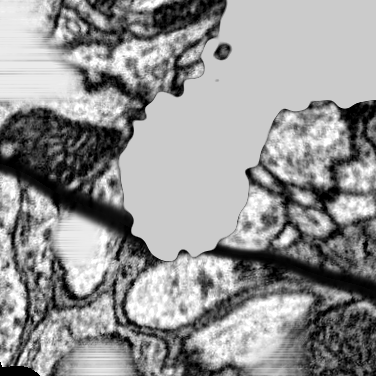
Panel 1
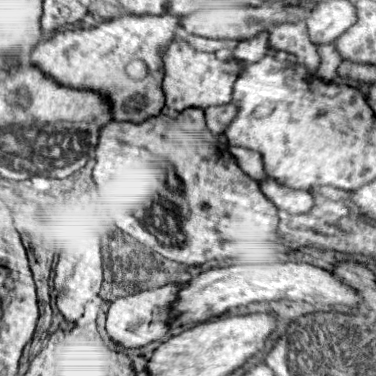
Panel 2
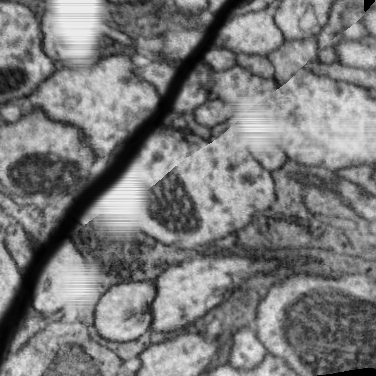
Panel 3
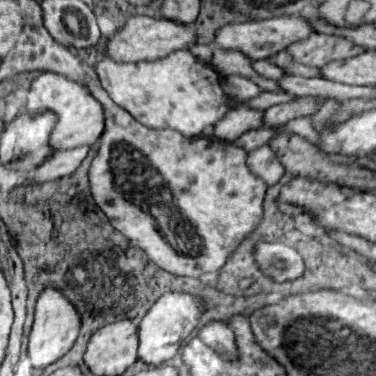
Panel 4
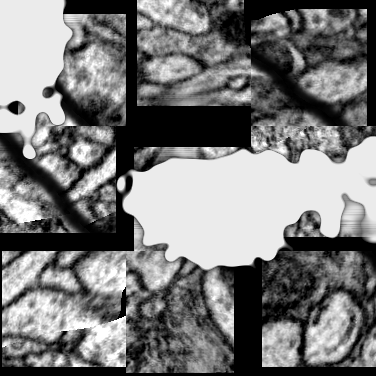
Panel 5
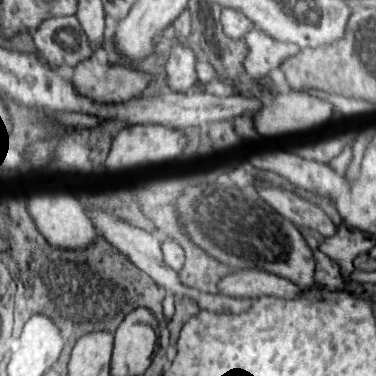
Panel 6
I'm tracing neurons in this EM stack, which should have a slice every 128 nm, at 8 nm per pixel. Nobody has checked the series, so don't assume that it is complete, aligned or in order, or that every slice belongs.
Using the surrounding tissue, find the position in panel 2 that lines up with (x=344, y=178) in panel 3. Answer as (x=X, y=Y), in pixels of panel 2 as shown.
(x=345, y=196)

